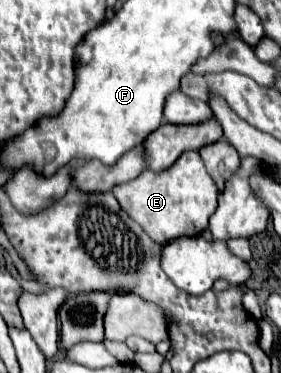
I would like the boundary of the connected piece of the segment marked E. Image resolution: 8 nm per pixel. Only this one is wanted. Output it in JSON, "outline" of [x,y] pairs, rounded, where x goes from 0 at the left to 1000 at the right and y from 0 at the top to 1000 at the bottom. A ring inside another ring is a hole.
{"outline":[[[651,408],[637,429],[594,456],[512,456],[466,488],[416,493],[402,509],[431,558],[495,595],[516,622],[566,654],[609,649],[644,633],[708,633],[744,611],[744,579],[772,558],[779,504],[737,466],[708,408]]]}

